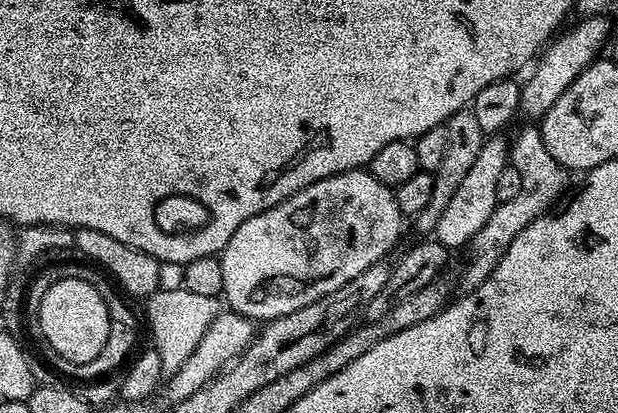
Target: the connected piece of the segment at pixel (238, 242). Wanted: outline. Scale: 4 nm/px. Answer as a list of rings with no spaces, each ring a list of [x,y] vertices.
[[[369,170],[345,171],[316,181],[303,191],[297,191],[291,199],[244,221],[244,225],[232,233],[228,245],[220,252],[225,306],[255,321],[296,313],[296,309],[304,309],[304,305],[312,305],[312,301],[336,293],[336,289],[348,285],[352,277],[360,277],[368,265],[386,259],[402,235],[402,223],[404,217],[396,205],[394,191],[380,185]]]

